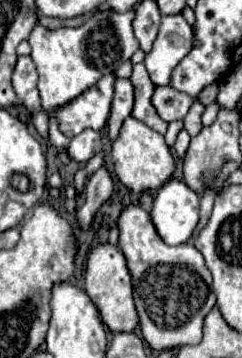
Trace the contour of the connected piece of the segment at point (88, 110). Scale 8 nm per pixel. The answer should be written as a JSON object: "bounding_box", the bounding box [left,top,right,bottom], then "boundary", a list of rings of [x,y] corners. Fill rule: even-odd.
{"bounding_box":[57,73,115,137],"boundary":[[[115,73],[103,75],[97,81],[97,85],[93,85],[75,101],[65,105],[57,113],[61,131],[67,137],[75,137],[83,129],[95,129],[95,131],[103,129],[111,111],[113,85],[115,85]]]}

